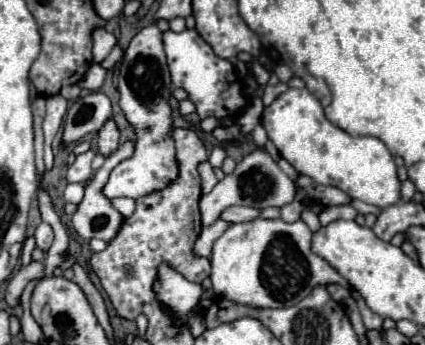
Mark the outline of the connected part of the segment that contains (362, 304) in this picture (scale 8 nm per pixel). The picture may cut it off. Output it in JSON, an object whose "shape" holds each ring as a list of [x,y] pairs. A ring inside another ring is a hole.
{"shape":[[[350,289],[350,293],[352,293],[352,297],[354,297],[356,303],[358,303],[358,309],[360,309],[360,313],[362,313],[362,319],[364,319],[366,329],[382,329],[382,317],[380,317],[380,315],[374,315],[374,313],[368,309],[366,301],[360,297],[358,291]]]}

